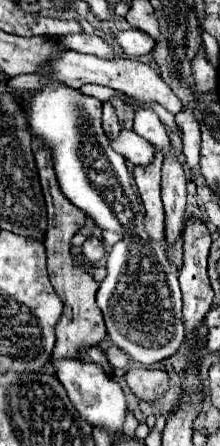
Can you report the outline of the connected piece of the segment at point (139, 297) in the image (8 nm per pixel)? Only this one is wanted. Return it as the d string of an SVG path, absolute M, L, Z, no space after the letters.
M43 76L43 78L47 80L47 84L41 92L29 98L27 118L29 118L29 126L33 134L53 150L55 172L57 172L57 180L59 180L63 194L77 208L81 208L89 218L93 218L101 230L121 232L125 236L107 254L107 276L99 284L99 290L97 290L97 306L103 312L107 334L111 342L119 346L123 352L127 352L135 362L143 366L155 364L163 358L173 356L185 340L185 328L183 328L183 318L181 318L183 302L181 302L181 290L179 290L179 280L177 280L179 272L173 264L169 264L163 244L153 242L143 228L141 204L137 200L137 194L131 188L131 176L127 172L125 160L123 156L111 150L109 138L105 136L101 128L101 102L91 96L83 96L81 92L73 88L67 88L65 84L61 84L59 80L51 76Z

